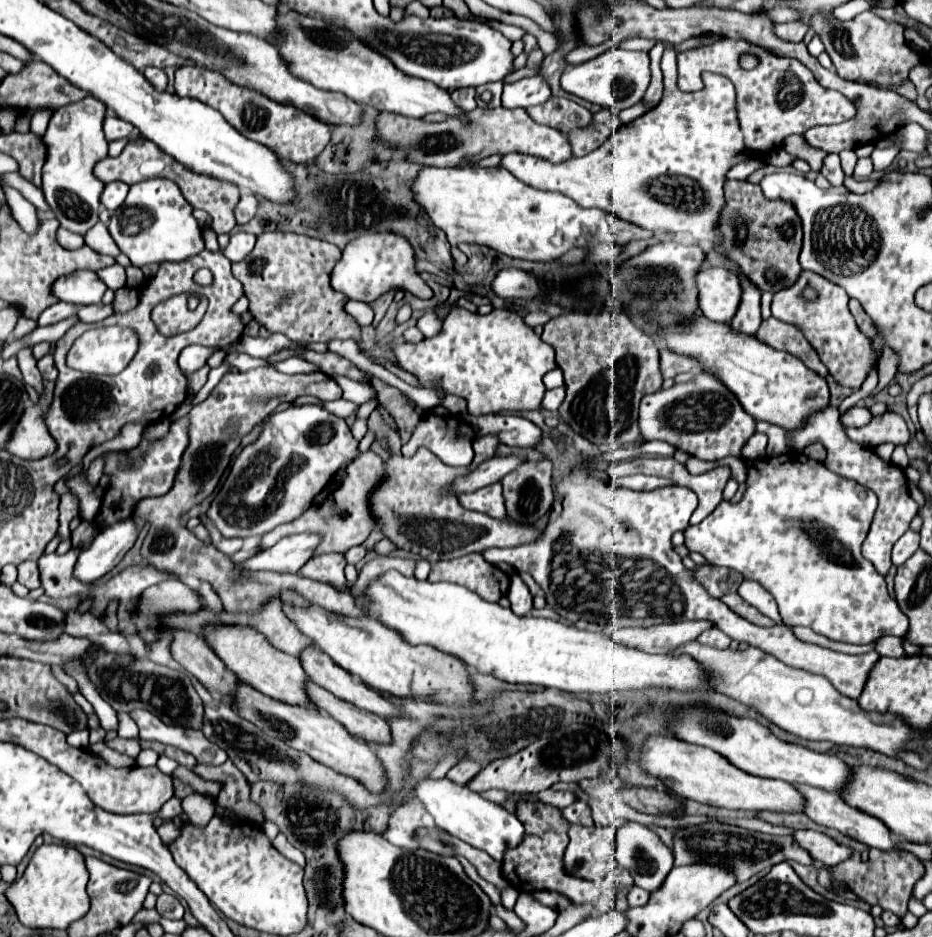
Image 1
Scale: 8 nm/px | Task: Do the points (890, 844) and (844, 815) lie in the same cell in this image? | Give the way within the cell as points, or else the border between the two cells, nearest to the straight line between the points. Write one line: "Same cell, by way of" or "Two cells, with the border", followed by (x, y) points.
Same cell, by way of (866, 824)

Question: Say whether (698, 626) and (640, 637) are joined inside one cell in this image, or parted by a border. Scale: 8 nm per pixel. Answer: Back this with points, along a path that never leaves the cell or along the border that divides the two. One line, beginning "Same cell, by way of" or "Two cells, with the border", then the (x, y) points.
Same cell, by way of (669, 632)

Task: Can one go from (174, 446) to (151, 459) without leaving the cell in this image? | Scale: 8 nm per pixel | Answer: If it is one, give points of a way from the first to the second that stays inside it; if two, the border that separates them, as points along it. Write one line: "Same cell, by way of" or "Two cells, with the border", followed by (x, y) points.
Same cell, by way of (161, 452)

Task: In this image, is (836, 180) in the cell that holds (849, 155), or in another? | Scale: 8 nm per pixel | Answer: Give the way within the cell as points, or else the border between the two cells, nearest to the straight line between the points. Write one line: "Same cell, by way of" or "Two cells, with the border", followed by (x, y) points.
Two cells, with the border (839, 153), (841, 166), (843, 167), (843, 172), (846, 175)

